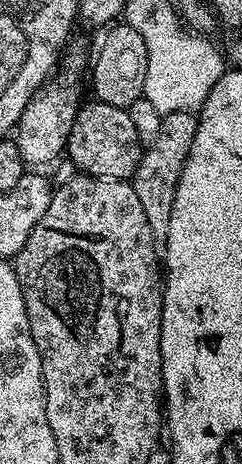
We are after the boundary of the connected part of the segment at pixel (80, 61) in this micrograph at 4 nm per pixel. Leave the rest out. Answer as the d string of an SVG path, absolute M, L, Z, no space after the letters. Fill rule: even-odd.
M72 47L65 52L64 58L61 60L60 67L63 67L63 71L62 76L58 79L58 84L55 87L47 86L45 89L39 90L20 117L16 128L16 142L23 164L50 163L58 154L61 156L65 152L66 138L72 129L80 106L78 74L81 71L83 74L88 63L88 55L85 55L80 48Z

